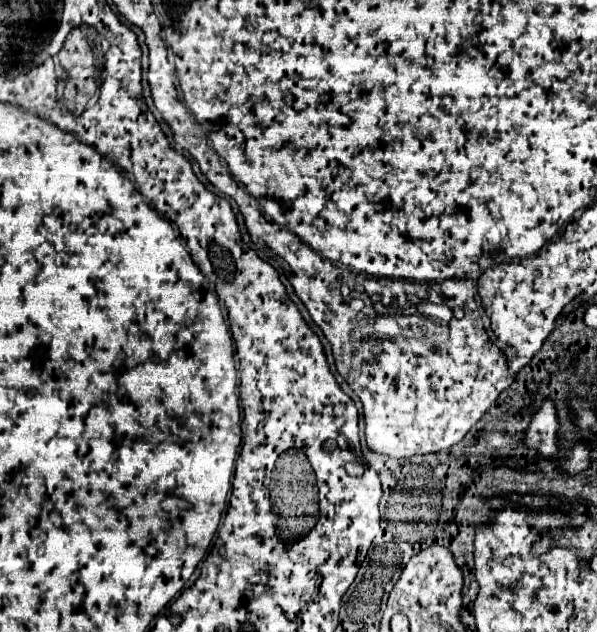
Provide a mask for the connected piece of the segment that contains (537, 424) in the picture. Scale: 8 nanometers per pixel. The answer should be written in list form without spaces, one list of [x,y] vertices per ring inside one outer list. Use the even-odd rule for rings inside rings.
[[[544,400],[542,408],[532,416],[530,428],[524,434],[522,444],[540,452],[540,454],[544,454],[544,456],[550,456],[550,454],[558,452],[558,446],[556,446],[558,426],[560,424],[558,424],[558,414],[556,414],[554,402]]]

